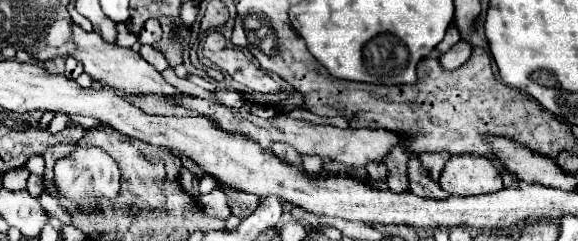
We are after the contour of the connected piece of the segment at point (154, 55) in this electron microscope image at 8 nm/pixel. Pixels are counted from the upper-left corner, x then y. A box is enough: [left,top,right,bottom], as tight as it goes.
[139,47,169,71]

